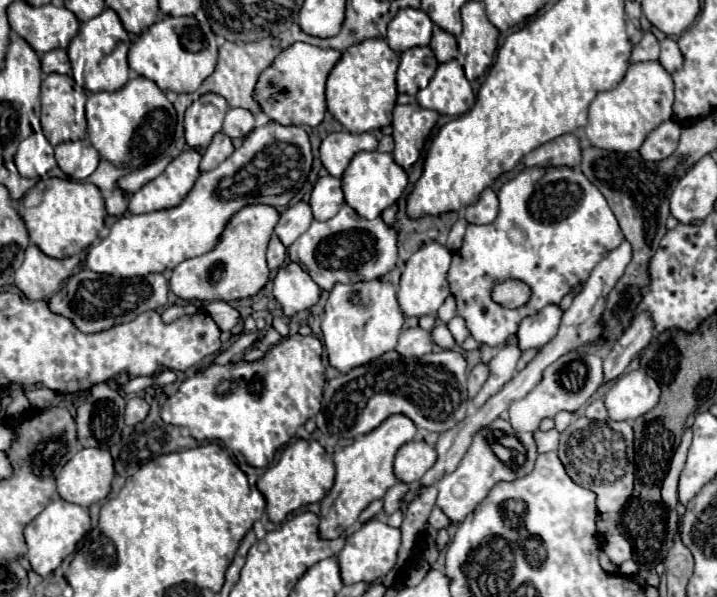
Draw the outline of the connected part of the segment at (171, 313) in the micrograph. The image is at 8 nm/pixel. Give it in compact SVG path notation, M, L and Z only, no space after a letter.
M173 305L173 307L165 307L161 311L161 319L163 319L163 323L173 323L175 319L179 319L183 315L189 315L189 313L195 313L195 311L197 311L195 305L185 305L185 307Z

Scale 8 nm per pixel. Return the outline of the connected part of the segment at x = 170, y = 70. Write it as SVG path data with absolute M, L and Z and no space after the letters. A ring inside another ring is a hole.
M165 17L151 25L135 39L129 51L129 67L157 83L161 91L193 93L215 71L217 41L213 33L205 33L195 17Z

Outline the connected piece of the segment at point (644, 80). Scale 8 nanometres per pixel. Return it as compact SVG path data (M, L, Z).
M645 61L629 65L623 81L605 93L599 93L589 105L589 125L585 127L589 141L595 147L629 153L637 151L645 137L663 121L673 115L673 81L671 75L659 65L659 61Z

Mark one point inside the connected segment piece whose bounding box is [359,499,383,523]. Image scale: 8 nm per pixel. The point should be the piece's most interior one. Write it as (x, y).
(376, 507)

